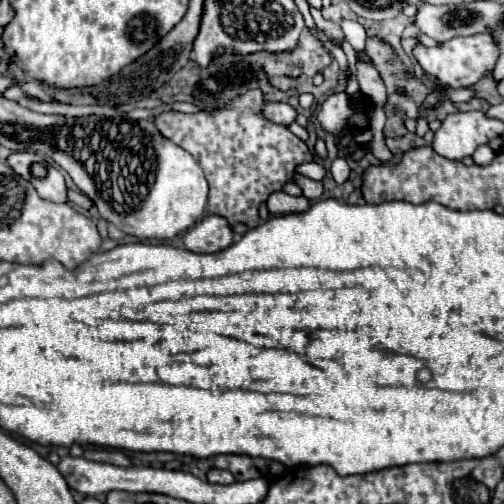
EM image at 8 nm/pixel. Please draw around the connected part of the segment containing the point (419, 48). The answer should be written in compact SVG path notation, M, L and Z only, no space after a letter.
M479 34L479 36L467 36L467 38L453 38L437 48L427 48L423 44L417 44L413 50L413 56L423 66L425 72L437 76L441 82L449 84L451 88L465 88L475 84L495 66L499 58L499 48L493 44L491 36Z

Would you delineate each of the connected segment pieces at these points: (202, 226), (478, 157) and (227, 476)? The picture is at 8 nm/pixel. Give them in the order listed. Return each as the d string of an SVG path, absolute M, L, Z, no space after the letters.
M211 214L205 216L201 222L197 222L193 228L189 228L187 236L183 234L183 244L187 250L213 254L233 244L233 228L223 216Z
M487 144L479 146L479 148L473 152L473 162L475 162L477 166L487 166L487 164L493 162L493 158L495 158L495 152L493 152Z
M211 468L211 470L207 472L207 480L209 480L211 484L233 484L233 482L235 482L235 478L233 478L231 472L227 472L227 470L217 470L217 468Z

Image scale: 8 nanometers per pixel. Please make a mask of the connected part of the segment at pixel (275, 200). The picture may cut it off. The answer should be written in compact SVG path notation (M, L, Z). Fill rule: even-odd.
M273 192L267 200L269 214L273 216L287 216L287 214L301 214L309 210L309 200L305 196L289 196L285 192Z

